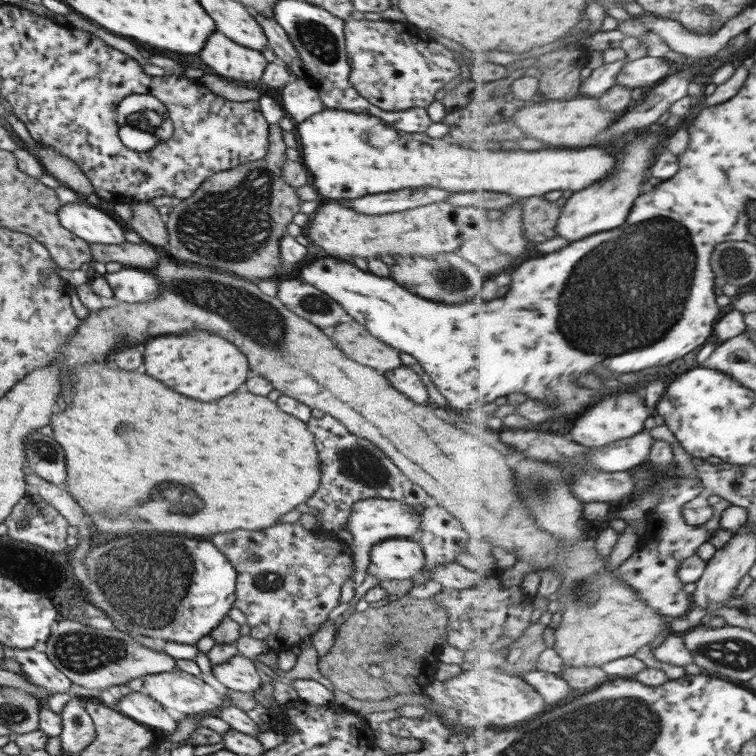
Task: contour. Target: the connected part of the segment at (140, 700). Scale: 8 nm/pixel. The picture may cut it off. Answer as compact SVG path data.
M132 691L130 694L119 697L119 700L113 708L126 715L128 718L132 718L136 720L136 722L146 725L150 729L160 729L169 732L170 734L174 733L178 724L178 722L174 721L174 719L168 715L168 712L165 711L165 707L163 707L159 702L156 702L153 698L150 698L144 691Z

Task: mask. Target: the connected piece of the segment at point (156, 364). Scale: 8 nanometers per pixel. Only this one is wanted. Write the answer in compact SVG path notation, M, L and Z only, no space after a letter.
M196 330L194 334L186 336L156 336L146 344L144 366L150 376L168 384L172 390L202 402L228 396L238 386L242 386L248 376L246 356L232 342L204 330Z

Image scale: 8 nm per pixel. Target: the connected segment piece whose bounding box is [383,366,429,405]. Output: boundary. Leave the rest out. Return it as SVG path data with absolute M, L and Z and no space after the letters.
M402 366L383 373L390 385L404 394L412 402L420 405L428 404L429 395L427 387L422 383L420 375L410 369L410 366Z

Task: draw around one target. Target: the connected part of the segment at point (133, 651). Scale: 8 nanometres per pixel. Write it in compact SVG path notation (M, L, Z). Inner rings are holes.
M56 621L51 626L49 639L35 646L45 652L49 660L63 672L73 684L96 690L116 688L134 678L176 670L174 659L163 651L140 645L132 637L116 628L104 630L89 627L78 621Z

